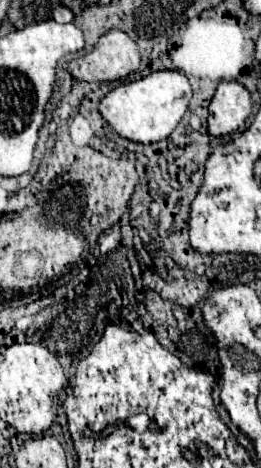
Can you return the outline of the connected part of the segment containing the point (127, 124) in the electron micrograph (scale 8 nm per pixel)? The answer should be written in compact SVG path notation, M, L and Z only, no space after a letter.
M154 71L140 81L118 85L100 99L98 111L108 125L124 139L136 143L156 143L168 139L184 117L192 91L188 79L180 71Z

